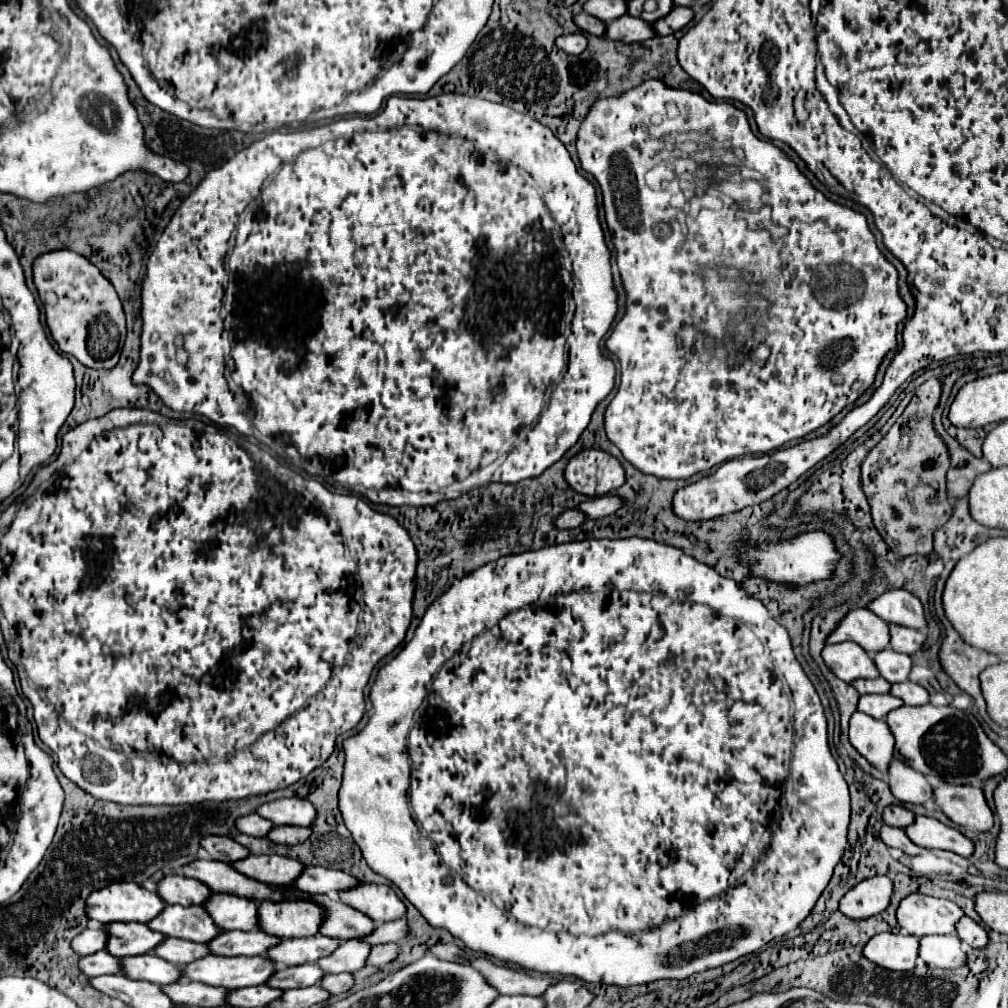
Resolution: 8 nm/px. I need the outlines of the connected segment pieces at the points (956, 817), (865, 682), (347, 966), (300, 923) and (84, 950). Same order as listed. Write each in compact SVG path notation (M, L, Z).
M943 785L935 789L935 803L939 809L959 827L971 827L977 831L989 831L995 823L985 795L977 787Z
M857 679L853 681L855 689L865 695L865 693L889 693L889 683L885 679Z
M345 941L333 955L323 957L317 961L317 965L325 973L355 973L363 969L369 957L369 943L361 941Z
M281 901L281 903L261 903L259 907L259 927L269 931L269 935L287 937L309 937L309 933L319 933L325 919L325 909L313 901Z
M91 921L89 927L73 939L73 951L79 955L93 955L93 953L105 949L107 937L109 937L109 933L105 931L105 927Z

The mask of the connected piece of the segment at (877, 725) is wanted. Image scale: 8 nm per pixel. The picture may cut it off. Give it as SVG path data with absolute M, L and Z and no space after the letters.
M855 711L849 725L851 745L879 771L887 771L895 757L895 739L885 721Z

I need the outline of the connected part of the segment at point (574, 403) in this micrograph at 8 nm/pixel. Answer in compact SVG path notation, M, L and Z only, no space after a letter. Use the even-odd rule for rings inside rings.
M443 93L439 97L429 97L429 99L421 98L404 98L392 96L390 97L384 109L380 115L375 117L355 117L355 119L341 119L341 121L335 121L335 123L329 123L329 125L323 125L323 127L315 127L315 129L307 129L307 131L293 131L293 133L271 133L267 137L263 137L261 141L255 141L253 145L245 147L243 151L239 151L233 159L229 159L225 165L221 165L219 169L215 171L209 171L209 175L205 175L205 179L199 183L199 187L181 203L181 207L175 211L175 215L171 217L167 229L163 231L159 243L155 245L149 261L147 261L147 277L143 281L143 335L141 335L141 361L139 361L139 367L135 369L133 373L133 381L135 383L145 383L149 385L161 399L163 403L173 409L173 411L183 411L183 413L199 413L199 415L205 415L207 419L211 419L213 423L217 425L227 425L227 427L235 427L237 431L246 437L254 437L261 443L253 443L257 445L261 455L267 455L271 461L275 461L279 465L279 454L285 454L287 457L291 457L291 461L295 463L295 467L301 465L303 471L307 471L309 475L321 475L323 481L327 483L327 475L336 475L336 477L343 477L343 485L349 487L348 489L360 492L370 502L374 504L383 505L435 505L437 501L443 501L443 499L457 499L459 495L475 489L475 487L483 487L487 483L493 483L493 481L503 481L503 483L519 483L523 479L529 479L529 477L537 477L541 475L545 469L549 469L553 463L557 463L575 443L577 439L581 437L581 433L585 431L585 427L589 425L591 421L591 415L595 411L595 407L613 391L615 387L615 365L613 361L603 353L601 349L601 339L607 335L611 323L615 321L615 315L617 315L617 289L613 285L613 273L611 273L611 253L605 245L605 235L603 235L603 229L601 229L601 223L599 223L599 207L597 207L597 197L595 197L595 187L577 173L577 167L571 159L571 155L567 153L565 145L553 135L553 131L545 125L541 125L539 121L531 119L529 115L525 113L519 113L511 107L505 107L505 105L499 105L499 103L493 103L493 101L487 101L487 99L479 99L479 97L469 97L469 95L459 95L459 93ZM227 257L226 269L228 273L228 282L222 282L226 280L226 272L224 269L225 261ZM231 285L231 291L233 291L233 323L231 323L231 331L233 331L233 349L224 349L223 355L223 319L219 315L219 309L222 307L222 299L225 295L225 291ZM177 337L183 337L183 349L189 353L189 359L187 363L179 363L177 361L177 345L175 345L175 339ZM225 370L231 370L231 376L225 379Z

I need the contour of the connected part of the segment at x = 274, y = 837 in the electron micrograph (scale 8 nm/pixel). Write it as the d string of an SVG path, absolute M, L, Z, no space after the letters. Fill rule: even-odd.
M275 827L269 835L267 835L273 843L279 845L297 845L297 843L305 843L311 837L311 831L307 827Z

